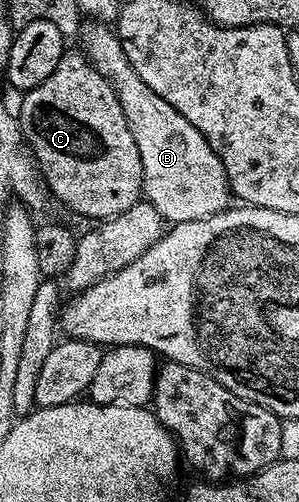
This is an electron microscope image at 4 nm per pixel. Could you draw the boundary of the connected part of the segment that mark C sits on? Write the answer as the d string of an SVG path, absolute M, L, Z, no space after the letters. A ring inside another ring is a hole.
M66 50L49 77L20 97L19 123L52 199L54 196L71 211L100 222L123 214L123 210L131 210L131 206L142 199L143 162L139 162L139 149L135 147L135 138L131 138L131 126L127 126L127 118L123 118L123 106L115 90L107 78L95 70L84 51L76 51Z

